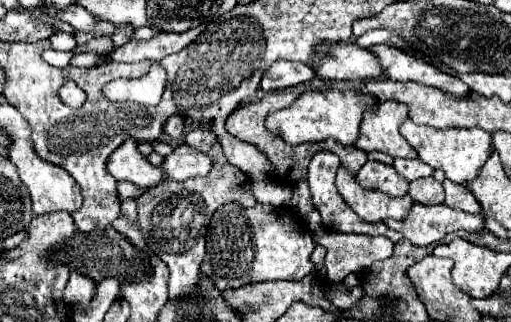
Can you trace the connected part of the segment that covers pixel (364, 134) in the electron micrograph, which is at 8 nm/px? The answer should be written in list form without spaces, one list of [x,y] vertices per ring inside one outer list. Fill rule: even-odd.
[[[379,101],[375,109],[365,109],[355,147],[369,151],[383,151],[391,157],[417,157],[409,143],[399,135],[399,125],[407,119],[407,107],[397,101]]]

